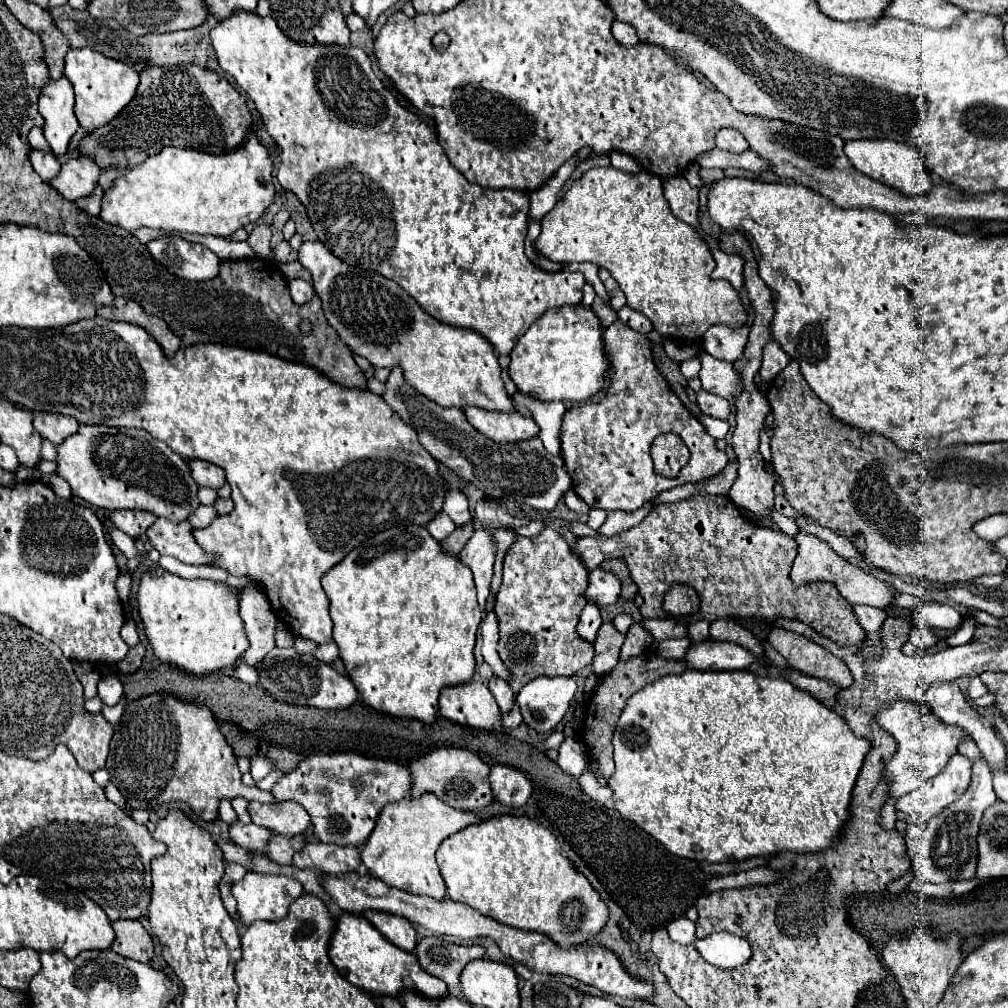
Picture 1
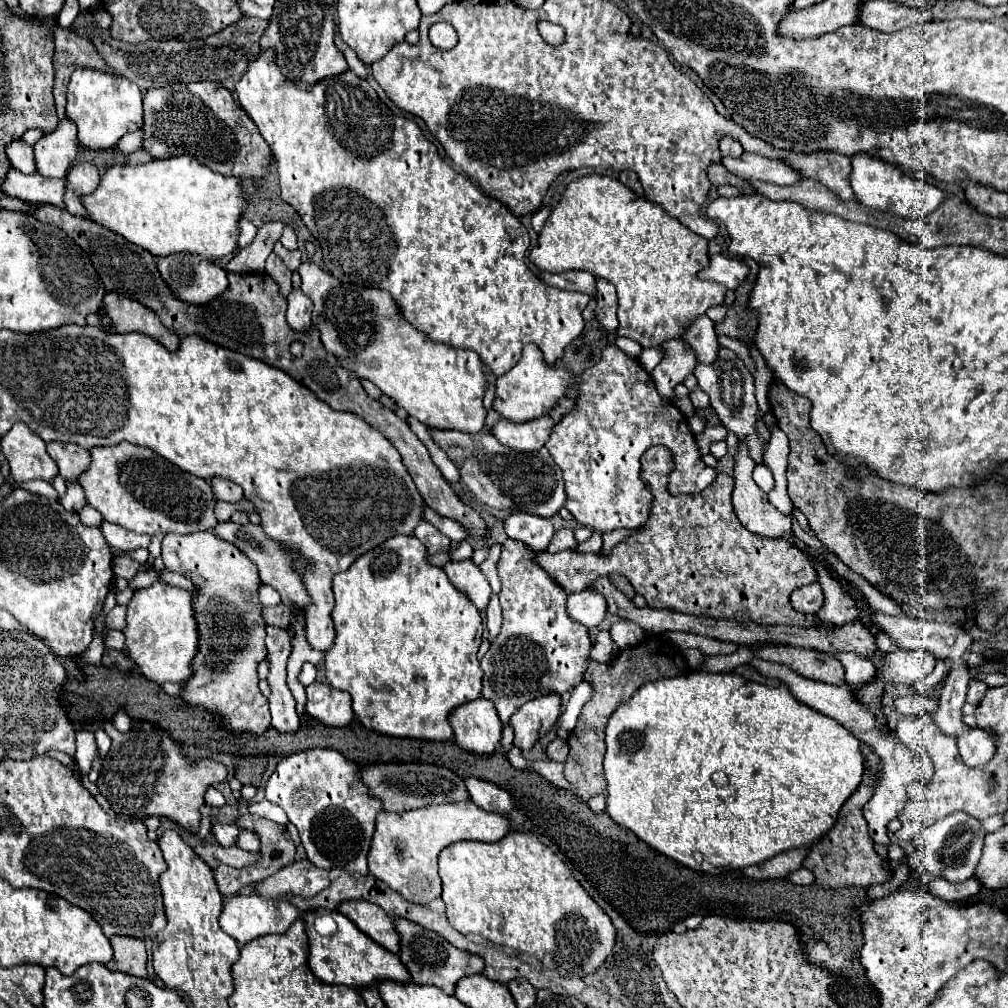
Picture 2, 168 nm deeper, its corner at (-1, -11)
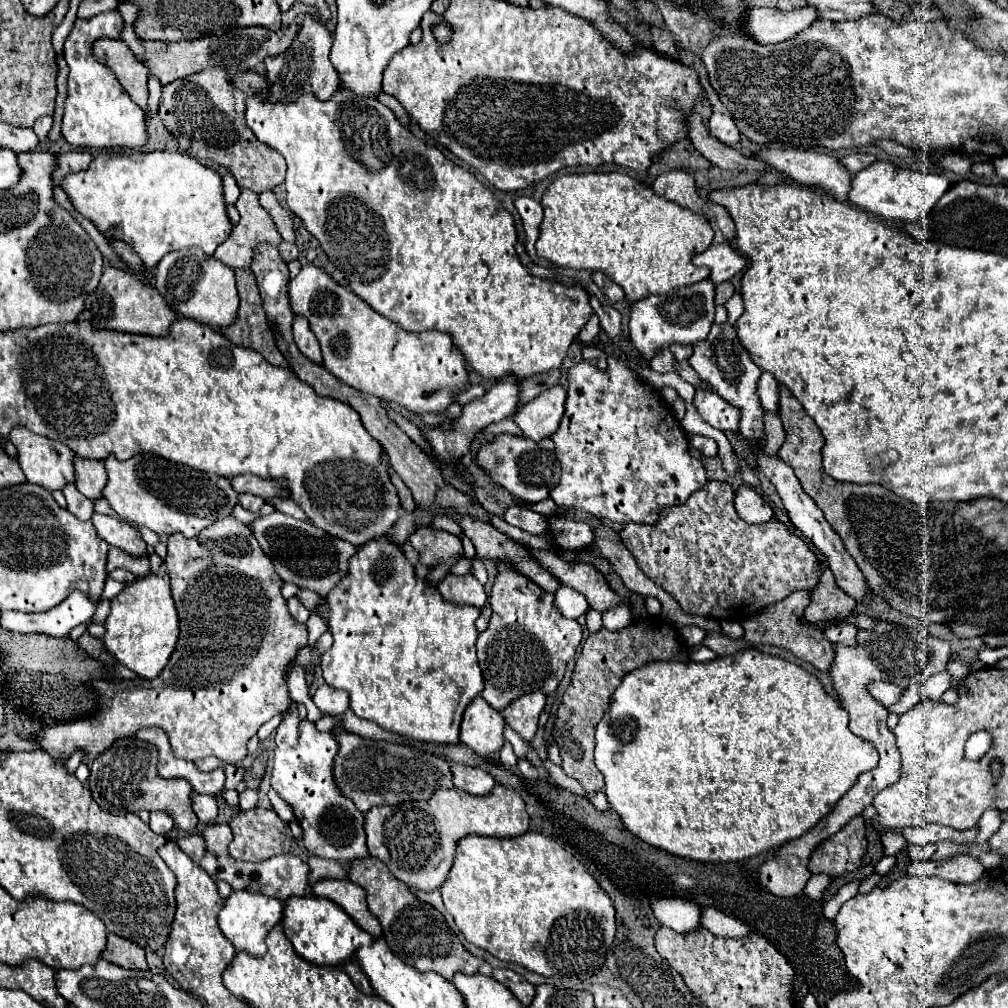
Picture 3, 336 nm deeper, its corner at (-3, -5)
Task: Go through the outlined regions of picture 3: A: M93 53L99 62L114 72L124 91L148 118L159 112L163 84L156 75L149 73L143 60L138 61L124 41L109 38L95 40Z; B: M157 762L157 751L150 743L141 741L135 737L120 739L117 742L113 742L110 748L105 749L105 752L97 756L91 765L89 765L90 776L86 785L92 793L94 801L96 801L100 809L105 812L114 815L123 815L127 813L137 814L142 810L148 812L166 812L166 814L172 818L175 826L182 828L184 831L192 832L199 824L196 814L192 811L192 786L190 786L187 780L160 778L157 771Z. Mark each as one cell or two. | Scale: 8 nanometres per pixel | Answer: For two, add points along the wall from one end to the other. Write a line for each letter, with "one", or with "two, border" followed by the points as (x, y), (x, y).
A: two, border (150, 74), (146, 81), (148, 93), (147, 115)
B: one

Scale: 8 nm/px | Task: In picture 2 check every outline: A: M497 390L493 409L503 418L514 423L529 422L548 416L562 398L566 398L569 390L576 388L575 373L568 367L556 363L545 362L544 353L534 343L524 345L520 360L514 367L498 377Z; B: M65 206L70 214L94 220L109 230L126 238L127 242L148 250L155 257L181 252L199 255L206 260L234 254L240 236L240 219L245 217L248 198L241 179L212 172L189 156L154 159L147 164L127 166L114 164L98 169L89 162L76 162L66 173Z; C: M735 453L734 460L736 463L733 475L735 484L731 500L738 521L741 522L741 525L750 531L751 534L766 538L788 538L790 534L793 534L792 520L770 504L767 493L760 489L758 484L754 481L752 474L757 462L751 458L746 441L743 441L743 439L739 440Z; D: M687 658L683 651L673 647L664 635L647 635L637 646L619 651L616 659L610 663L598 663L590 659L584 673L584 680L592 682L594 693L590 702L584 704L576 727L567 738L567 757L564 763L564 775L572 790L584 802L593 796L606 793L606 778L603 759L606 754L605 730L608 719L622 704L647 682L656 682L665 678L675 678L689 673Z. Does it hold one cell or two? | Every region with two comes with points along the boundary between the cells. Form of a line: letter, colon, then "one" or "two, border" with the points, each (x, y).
A: one
B: two, border (102, 170), (97, 187), (81, 200), (89, 217)
C: one
D: one

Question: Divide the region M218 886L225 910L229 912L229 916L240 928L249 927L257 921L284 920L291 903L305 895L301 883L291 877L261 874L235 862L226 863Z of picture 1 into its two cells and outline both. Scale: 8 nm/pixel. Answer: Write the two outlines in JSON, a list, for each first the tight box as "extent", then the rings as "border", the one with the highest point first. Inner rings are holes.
[{"extent":[218,863,249,928],"border":[[[226,863],[223,875],[218,884],[220,897],[221,900],[223,900],[225,910],[229,912],[229,916],[233,918],[233,921],[236,921],[240,928],[242,927],[242,924],[238,920],[236,901],[235,898],[232,898],[231,886],[233,886],[236,881],[243,879],[248,873],[248,870],[249,868],[240,865],[240,863]]]},{"extent":[231,869,305,928],"border":[[[250,869],[243,879],[236,881],[231,886],[231,894],[232,898],[235,898],[238,920],[243,928],[249,927],[257,921],[276,922],[284,920],[291,903],[305,895],[301,883],[291,877],[261,874]]]}]

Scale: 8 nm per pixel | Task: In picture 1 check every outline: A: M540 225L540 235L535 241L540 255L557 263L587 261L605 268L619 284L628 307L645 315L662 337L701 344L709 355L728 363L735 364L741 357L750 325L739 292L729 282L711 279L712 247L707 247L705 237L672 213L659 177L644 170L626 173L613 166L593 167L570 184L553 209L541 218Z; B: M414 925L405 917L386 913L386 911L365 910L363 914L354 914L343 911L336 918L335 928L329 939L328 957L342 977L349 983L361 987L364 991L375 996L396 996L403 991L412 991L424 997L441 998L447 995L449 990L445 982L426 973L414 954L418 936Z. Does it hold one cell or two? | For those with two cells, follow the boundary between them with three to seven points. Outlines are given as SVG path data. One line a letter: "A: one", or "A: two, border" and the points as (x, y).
A: two, border (746, 322), (735, 327), (720, 323), (713, 324), (704, 332), (701, 337), (701, 343)
B: two, border (361, 914), (388, 940), (404, 950), (413, 952)

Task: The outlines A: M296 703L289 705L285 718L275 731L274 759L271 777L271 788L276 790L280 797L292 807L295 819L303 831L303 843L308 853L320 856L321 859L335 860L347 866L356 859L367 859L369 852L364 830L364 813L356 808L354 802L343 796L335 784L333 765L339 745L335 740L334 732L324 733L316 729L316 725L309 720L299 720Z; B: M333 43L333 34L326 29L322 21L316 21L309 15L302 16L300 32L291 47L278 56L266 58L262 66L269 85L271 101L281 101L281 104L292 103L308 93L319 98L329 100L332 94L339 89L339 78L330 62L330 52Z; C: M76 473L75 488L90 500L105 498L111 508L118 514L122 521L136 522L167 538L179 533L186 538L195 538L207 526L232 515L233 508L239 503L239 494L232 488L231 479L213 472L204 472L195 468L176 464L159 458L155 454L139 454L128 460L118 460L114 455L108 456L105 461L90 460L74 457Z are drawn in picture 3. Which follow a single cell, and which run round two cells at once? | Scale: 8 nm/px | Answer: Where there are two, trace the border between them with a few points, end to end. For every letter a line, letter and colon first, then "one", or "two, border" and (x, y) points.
A: one
B: one
C: two, border (104, 461), (103, 465), (107, 479), (102, 488), (103, 496)

